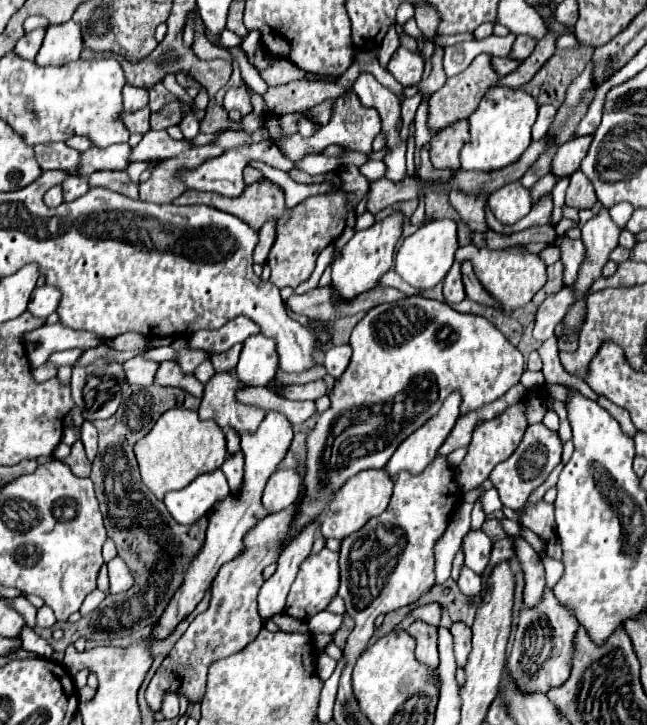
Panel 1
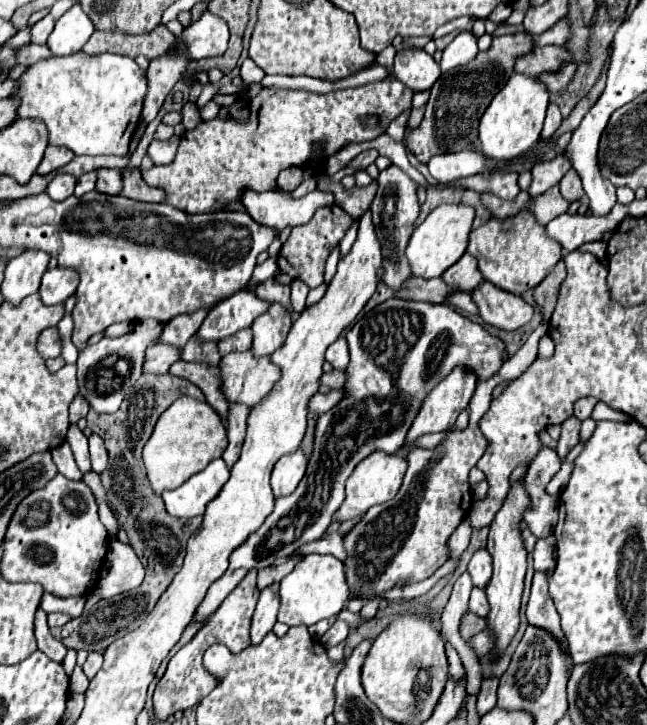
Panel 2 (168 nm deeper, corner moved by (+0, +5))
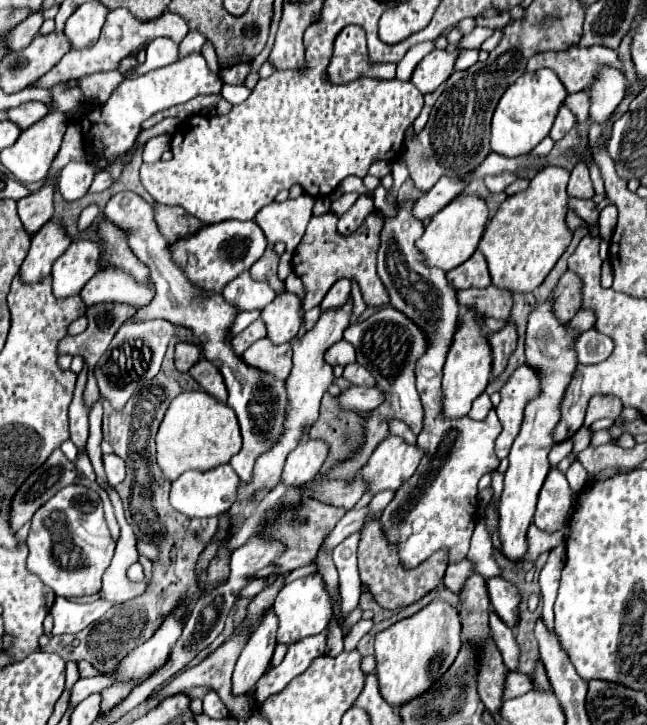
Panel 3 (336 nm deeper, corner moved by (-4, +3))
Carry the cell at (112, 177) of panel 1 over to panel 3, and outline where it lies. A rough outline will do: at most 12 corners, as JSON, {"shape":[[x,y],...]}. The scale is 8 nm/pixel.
{"shape":[[154,205],[168,243],[196,233],[204,223],[182,207]]}

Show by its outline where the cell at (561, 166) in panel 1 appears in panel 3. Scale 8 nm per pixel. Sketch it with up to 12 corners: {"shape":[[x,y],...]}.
{"shape":[[564,167],[486,225],[492,285],[534,291],[568,249]]}

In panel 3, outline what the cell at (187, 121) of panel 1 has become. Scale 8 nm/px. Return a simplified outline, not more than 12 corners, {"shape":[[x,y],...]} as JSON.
{"shape":[[224,85],[222,97],[240,105],[250,97],[246,85]]}

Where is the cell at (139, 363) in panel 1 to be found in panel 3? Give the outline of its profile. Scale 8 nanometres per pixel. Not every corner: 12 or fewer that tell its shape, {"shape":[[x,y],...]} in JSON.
{"shape":[[178,343],[174,363],[178,371],[188,371],[200,359],[200,349]]}

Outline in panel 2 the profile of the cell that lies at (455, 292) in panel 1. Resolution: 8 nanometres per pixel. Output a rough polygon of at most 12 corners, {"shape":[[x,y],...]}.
{"shape":[[470,253],[442,275],[448,285],[476,289],[484,277]]}

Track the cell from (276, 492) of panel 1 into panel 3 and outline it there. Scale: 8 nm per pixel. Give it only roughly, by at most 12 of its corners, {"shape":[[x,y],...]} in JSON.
{"shape":[[304,439],[282,469],[286,487],[312,481],[326,459],[328,445]]}

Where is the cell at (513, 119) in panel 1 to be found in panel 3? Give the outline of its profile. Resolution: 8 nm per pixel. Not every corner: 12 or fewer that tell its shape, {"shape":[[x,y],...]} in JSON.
{"shape":[[554,71],[524,73],[494,111],[490,149],[530,153],[568,91]]}

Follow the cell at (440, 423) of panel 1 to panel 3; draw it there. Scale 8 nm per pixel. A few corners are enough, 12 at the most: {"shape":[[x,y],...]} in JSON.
{"shape":[[482,317],[458,321],[442,377],[442,415],[464,417],[492,369]]}

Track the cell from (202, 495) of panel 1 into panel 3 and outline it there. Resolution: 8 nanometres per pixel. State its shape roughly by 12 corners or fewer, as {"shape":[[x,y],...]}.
{"shape":[[230,465],[186,471],[170,505],[190,519],[230,509],[238,475]]}

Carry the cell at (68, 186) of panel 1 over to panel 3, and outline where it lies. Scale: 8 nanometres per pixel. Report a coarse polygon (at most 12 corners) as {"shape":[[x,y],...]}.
{"shape":[[98,171],[88,193],[100,193],[110,185],[108,171]]}

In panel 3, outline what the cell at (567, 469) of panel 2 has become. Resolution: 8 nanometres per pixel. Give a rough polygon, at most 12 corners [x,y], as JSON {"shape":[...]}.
{"shape":[[578,461],[566,471],[572,491],[580,491],[588,471]]}

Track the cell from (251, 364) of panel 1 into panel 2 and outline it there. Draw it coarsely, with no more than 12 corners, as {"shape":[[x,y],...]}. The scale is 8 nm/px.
{"shape":[[270,305],[252,323],[252,351],[272,355],[292,327],[290,311]]}

